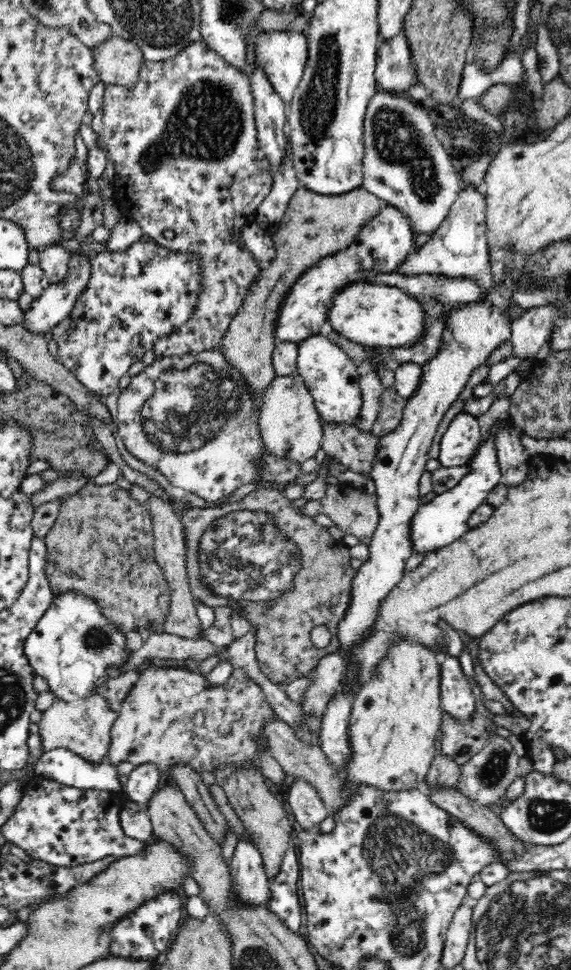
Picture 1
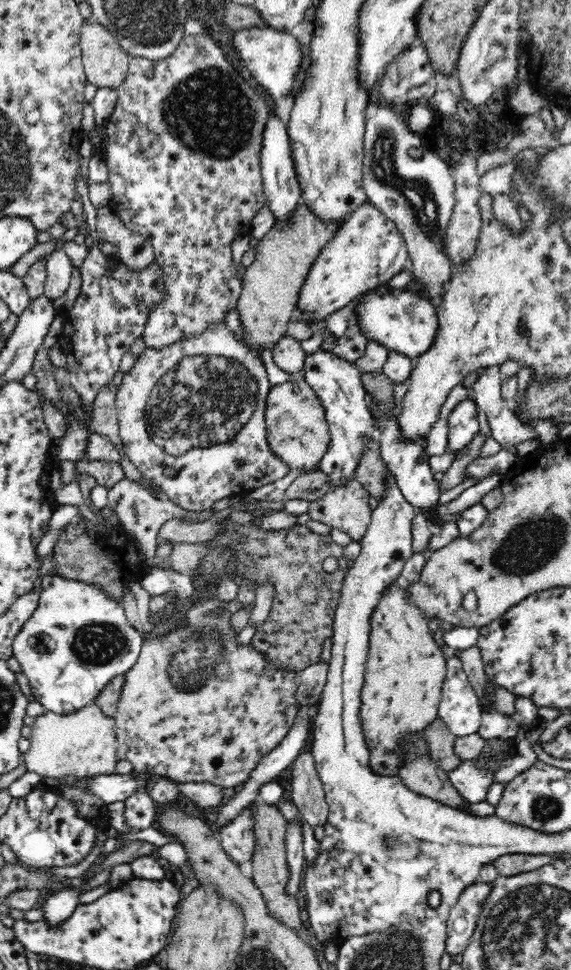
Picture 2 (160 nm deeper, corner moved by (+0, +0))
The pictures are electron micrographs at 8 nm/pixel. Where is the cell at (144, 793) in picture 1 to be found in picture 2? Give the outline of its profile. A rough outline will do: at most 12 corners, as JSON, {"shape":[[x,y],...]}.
{"shape":[[146,791],[125,800],[126,827],[156,825],[156,805]]}

